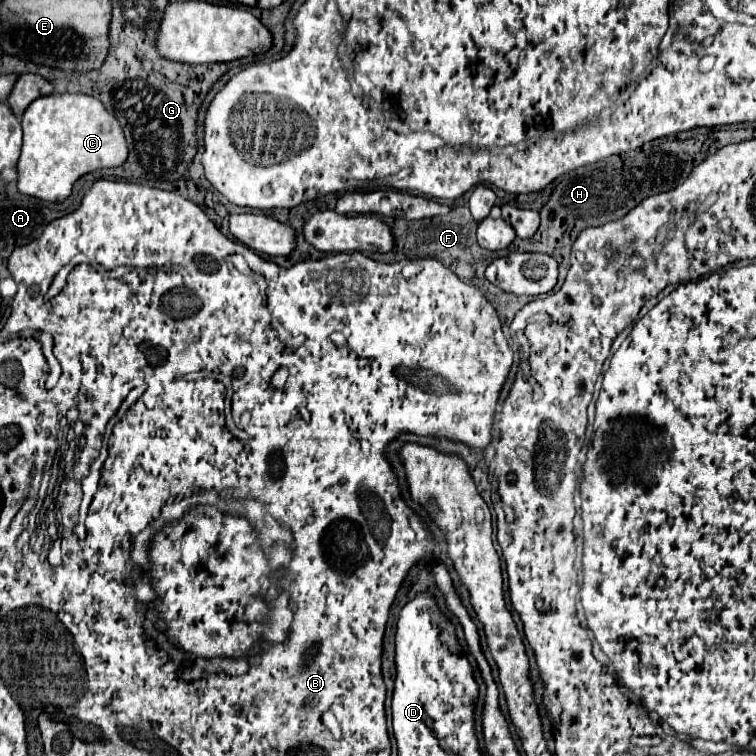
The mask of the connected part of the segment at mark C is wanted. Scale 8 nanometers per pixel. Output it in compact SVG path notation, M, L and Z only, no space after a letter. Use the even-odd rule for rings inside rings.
M51 93L35 99L23 113L23 149L17 161L17 189L43 201L63 201L71 195L73 183L89 171L119 167L127 159L127 143L117 119L103 103L85 93Z

